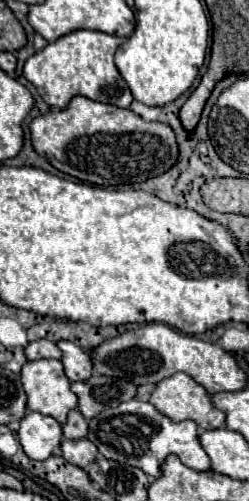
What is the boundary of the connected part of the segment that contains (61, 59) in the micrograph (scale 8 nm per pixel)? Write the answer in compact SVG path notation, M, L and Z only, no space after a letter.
M75 30L59 40L47 44L43 50L27 58L23 76L37 88L39 96L55 110L63 110L73 96L85 96L95 102L113 104L117 108L129 108L133 102L131 90L115 68L113 54L121 46L123 38L109 36L97 30Z

